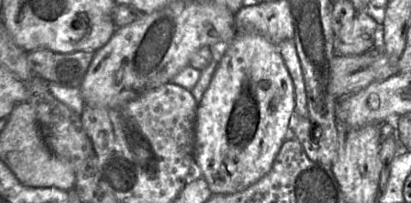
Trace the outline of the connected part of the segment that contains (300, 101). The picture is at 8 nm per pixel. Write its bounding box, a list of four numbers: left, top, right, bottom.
[279,38,309,117]

